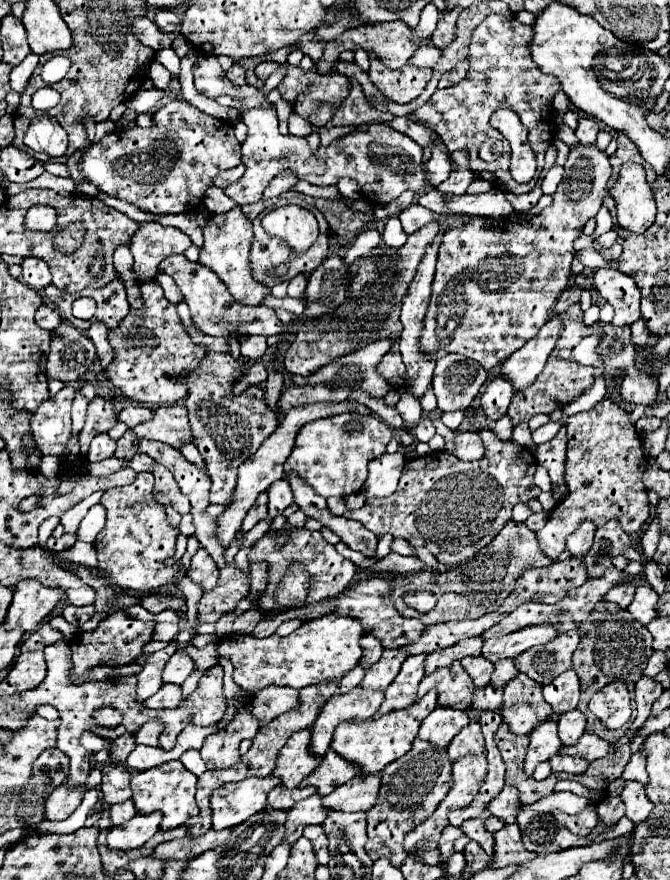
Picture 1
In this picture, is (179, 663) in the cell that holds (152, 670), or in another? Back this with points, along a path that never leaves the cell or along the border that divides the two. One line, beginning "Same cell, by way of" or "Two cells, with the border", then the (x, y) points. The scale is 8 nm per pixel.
Two cells, with the border (163, 683), (162, 675), (166, 663), (170, 660), (170, 657), (172, 657), (172, 655), (179, 649), (180, 646)

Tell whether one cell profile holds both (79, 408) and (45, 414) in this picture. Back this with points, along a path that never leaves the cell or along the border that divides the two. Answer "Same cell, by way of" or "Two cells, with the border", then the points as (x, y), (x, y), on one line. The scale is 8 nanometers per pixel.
Two cells, with the border (72, 434), (71, 410), (74, 402), (75, 390), (77, 388)

